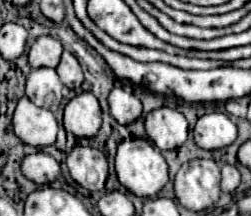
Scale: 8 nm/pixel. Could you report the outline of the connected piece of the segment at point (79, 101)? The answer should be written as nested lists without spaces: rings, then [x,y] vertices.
[[[91,92],[77,94],[65,106],[63,126],[77,138],[91,138],[101,128],[101,106]]]

